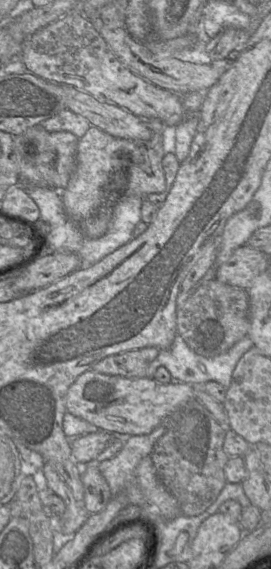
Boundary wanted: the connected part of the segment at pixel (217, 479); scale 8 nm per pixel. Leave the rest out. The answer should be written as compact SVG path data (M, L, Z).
M196 399L189 400L166 417L166 432L156 441L150 456L158 478L176 498L181 514L203 513L227 483L224 468L229 457L223 449L226 432Z

